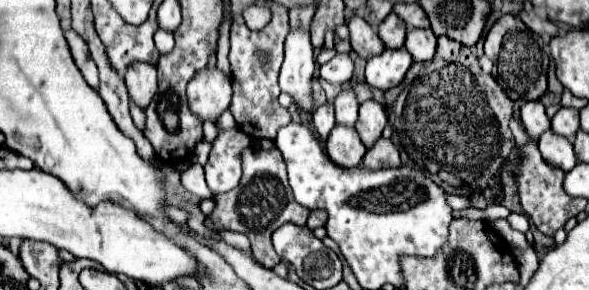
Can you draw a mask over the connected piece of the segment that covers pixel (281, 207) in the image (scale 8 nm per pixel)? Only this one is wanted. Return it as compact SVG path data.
M249 146L241 152L241 164L243 164L243 176L239 186L215 198L215 210L211 212L211 216L207 216L205 224L211 230L227 228L227 230L247 234L251 240L253 256L265 268L273 268L275 264L281 262L281 258L277 258L273 250L271 234L287 222L303 226L307 222L309 210L293 202L293 194L289 194L289 182L285 178L285 162L277 148L263 150L259 146Z

